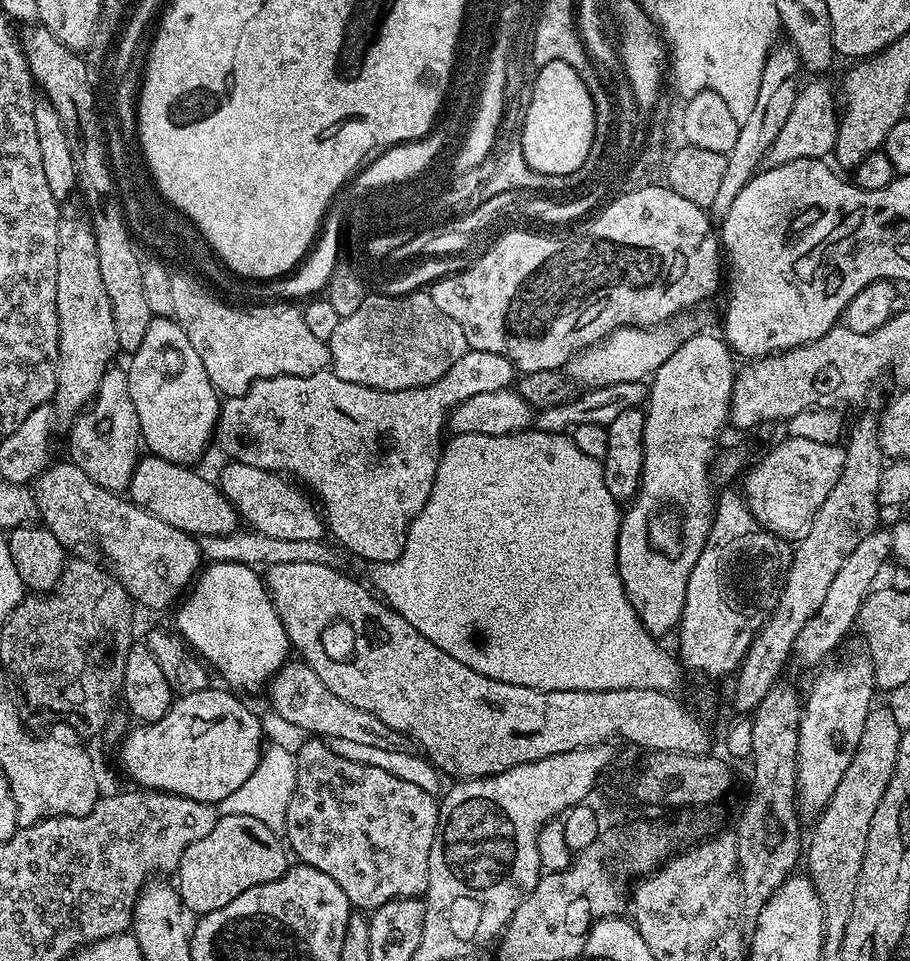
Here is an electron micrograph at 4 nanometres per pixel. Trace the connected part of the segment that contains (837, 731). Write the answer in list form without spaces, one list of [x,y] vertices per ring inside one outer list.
[[[854,654],[843,662],[825,663],[817,672],[812,686],[804,698],[801,709],[798,736],[798,754],[796,755],[796,785],[799,805],[813,812],[823,811],[838,783],[842,780],[842,774],[853,760],[856,753],[858,741],[862,738],[865,729],[866,718],[869,716],[874,701],[872,694],[876,692],[875,680],[873,678],[872,661],[865,655]]]

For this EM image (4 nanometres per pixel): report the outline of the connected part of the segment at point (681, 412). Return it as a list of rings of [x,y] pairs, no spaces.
[[[697,334],[682,342],[651,377],[644,413],[644,465],[640,488],[620,518],[616,547],[618,570],[642,626],[653,638],[660,638],[679,625],[690,570],[694,570],[694,562],[698,562],[698,554],[702,554],[712,528],[714,491],[708,467],[716,452],[716,439],[728,424],[734,353],[719,335],[704,335]]]

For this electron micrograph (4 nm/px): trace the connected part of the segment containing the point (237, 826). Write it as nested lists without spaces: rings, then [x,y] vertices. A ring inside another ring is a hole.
[[[246,814],[220,816],[214,830],[210,830],[206,838],[198,838],[198,842],[182,854],[178,869],[180,901],[192,914],[222,910],[222,906],[226,906],[226,902],[234,902],[238,894],[262,882],[274,882],[274,878],[278,878],[288,867],[289,853],[281,837],[272,832],[266,822]]]

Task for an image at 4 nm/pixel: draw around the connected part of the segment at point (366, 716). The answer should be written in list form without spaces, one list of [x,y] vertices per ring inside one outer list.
[[[299,658],[289,659],[267,681],[268,700],[271,711],[277,712],[289,722],[300,726],[304,733],[311,734],[316,738],[325,738],[327,741],[336,738],[346,738],[349,741],[359,742],[362,745],[371,745],[377,749],[409,751],[410,741],[398,730],[386,726],[374,714],[366,710],[358,710],[358,706],[350,706],[310,666]]]

